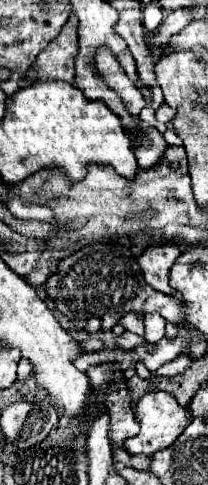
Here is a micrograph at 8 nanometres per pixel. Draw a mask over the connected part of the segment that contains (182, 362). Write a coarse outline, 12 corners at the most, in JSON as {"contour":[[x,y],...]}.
{"contour":[[181,355],[162,365],[155,374],[172,377],[182,373],[192,359]]}

